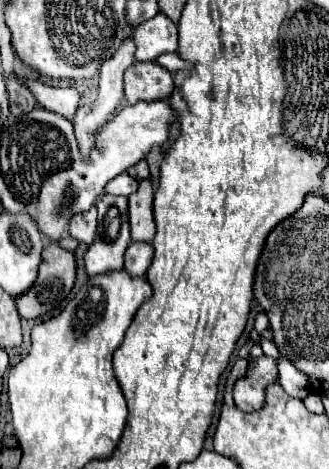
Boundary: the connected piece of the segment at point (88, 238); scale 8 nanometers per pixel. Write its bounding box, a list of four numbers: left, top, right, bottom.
[70,207,96,243]

